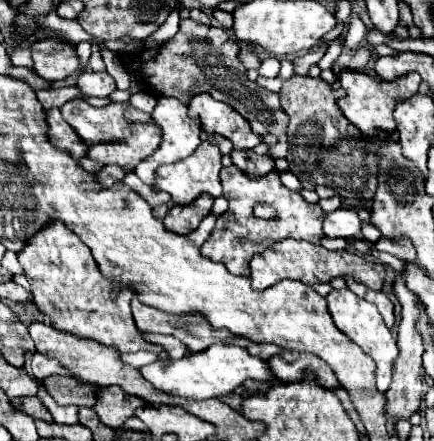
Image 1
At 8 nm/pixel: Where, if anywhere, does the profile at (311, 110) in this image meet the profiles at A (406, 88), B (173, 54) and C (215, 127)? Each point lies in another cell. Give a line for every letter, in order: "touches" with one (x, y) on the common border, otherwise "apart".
A: touches (345, 116)
B: touches (287, 125)
C: apart

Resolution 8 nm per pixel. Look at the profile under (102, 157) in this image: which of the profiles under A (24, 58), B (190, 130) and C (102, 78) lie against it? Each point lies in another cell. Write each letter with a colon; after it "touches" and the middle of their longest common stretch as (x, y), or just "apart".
A: apart
B: touches (155, 149)
C: apart

